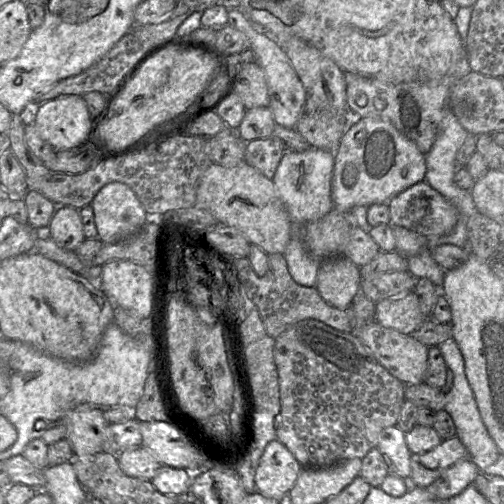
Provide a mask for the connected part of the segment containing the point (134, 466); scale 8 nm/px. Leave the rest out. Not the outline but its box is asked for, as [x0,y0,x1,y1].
[117,446,162,481]

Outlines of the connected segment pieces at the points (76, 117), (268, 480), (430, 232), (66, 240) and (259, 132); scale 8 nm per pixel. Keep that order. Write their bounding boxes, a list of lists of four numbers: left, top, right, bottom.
[[34,95,90,151],[255,439,302,502],[386,181,458,237],[43,206,85,251],[236,107,276,142]]

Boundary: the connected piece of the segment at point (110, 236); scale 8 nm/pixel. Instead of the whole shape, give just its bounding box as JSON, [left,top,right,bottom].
[90,182,151,244]

